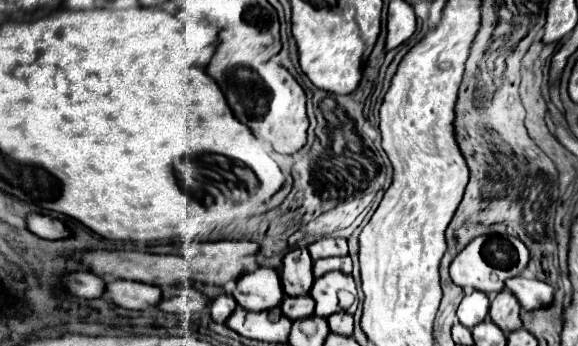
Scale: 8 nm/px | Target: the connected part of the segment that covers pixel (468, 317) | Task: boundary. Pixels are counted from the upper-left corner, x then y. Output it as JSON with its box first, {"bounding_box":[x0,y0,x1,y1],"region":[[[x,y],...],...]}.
{"bounding_box":[458,291,488,329],"region":[[[470,291],[468,295],[464,295],[460,307],[458,307],[458,321],[472,329],[474,325],[482,323],[486,317],[488,317],[488,297],[480,291]]]}

